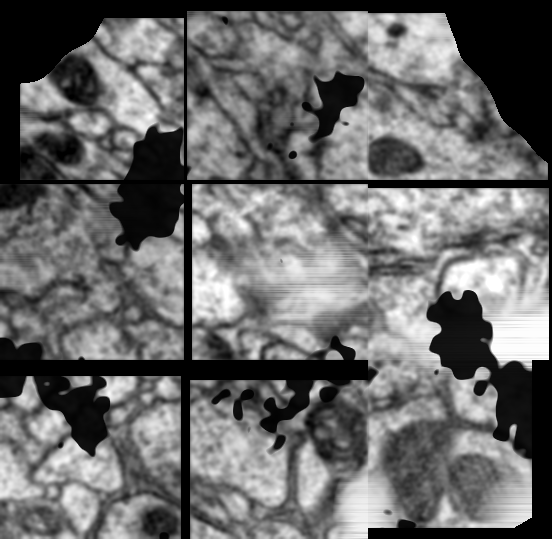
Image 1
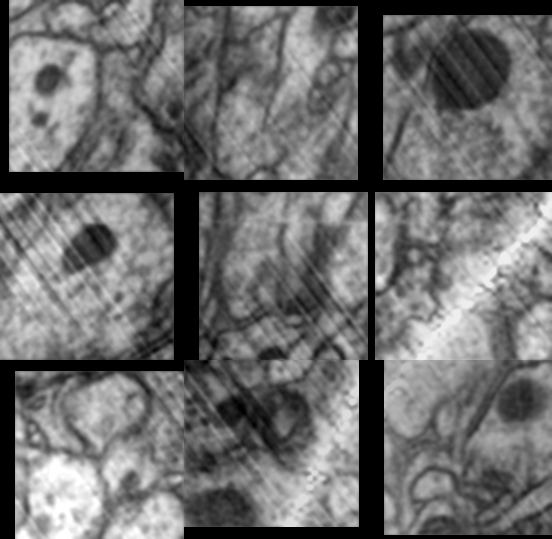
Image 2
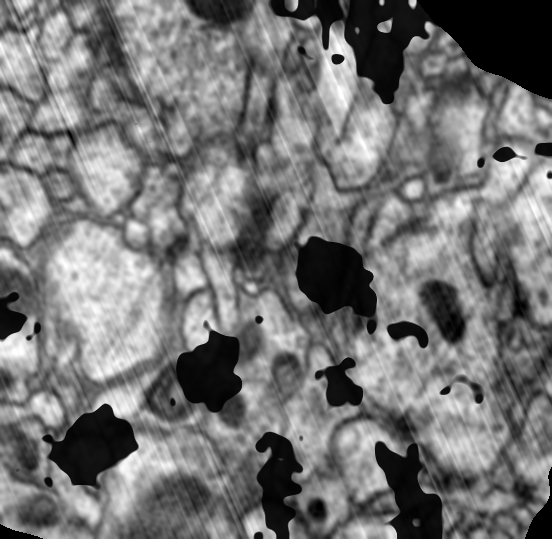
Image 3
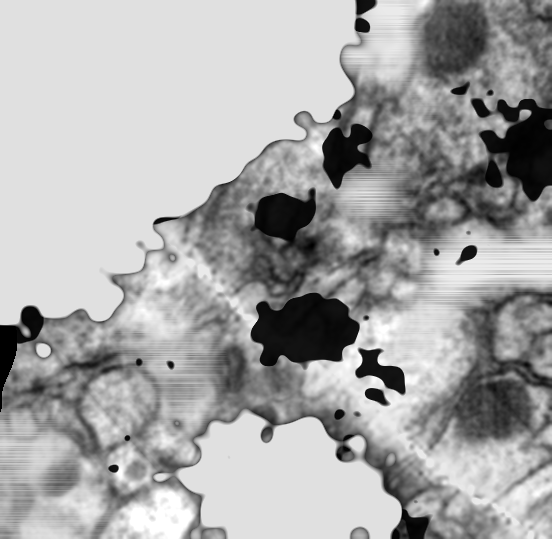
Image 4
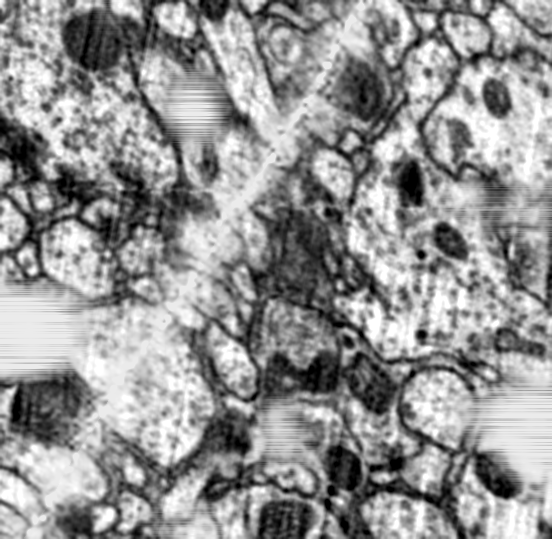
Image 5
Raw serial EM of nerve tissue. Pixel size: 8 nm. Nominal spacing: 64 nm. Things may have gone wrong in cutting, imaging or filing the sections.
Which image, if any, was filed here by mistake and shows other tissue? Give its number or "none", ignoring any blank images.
none

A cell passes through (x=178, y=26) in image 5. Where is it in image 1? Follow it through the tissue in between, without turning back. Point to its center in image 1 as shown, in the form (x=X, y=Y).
(x=98, y=124)

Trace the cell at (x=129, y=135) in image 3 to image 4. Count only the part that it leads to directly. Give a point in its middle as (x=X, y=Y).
(x=447, y=210)

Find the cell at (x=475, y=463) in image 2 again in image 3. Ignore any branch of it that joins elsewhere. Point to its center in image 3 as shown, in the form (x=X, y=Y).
(x=16, y=388)

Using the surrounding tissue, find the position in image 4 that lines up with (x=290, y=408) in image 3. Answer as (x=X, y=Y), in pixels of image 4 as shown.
(x=208, y=393)

